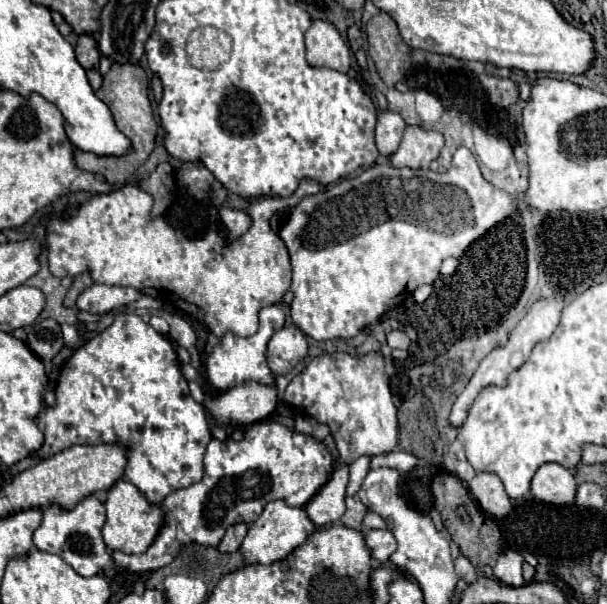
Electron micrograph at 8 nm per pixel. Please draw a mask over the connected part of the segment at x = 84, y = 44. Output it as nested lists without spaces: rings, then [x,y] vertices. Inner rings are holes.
[[[81,34],[79,42],[75,46],[75,54],[79,64],[87,70],[87,68],[99,68],[99,50],[97,50],[97,42],[93,36],[89,34]]]

